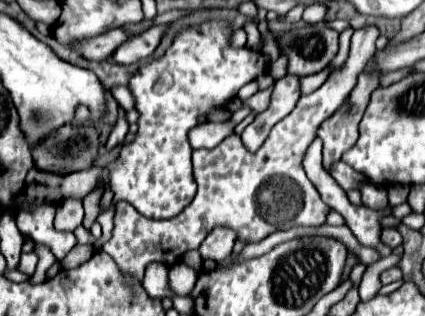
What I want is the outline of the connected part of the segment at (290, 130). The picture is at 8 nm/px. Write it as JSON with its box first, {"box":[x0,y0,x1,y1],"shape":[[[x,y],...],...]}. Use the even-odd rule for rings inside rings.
{"box":[98,26,378,282],"shape":[[[374,26],[356,30],[352,36],[350,56],[344,62],[344,66],[334,70],[318,90],[300,96],[296,108],[272,128],[270,136],[256,154],[250,154],[242,146],[240,136],[236,134],[230,134],[212,150],[206,148],[194,150],[192,164],[196,166],[198,192],[192,204],[184,208],[184,212],[180,212],[178,216],[168,220],[150,220],[144,218],[134,206],[118,202],[112,238],[98,250],[112,256],[122,276],[130,276],[142,282],[148,264],[152,262],[162,262],[164,266],[178,264],[188,250],[198,248],[204,242],[204,238],[210,234],[214,226],[230,226],[244,242],[260,242],[276,230],[326,224],[330,208],[322,202],[318,190],[306,178],[306,172],[302,168],[302,156],[308,144],[316,138],[316,128],[328,116],[332,116],[332,112],[336,112],[340,104],[344,104],[344,96],[348,96],[352,84],[356,84],[356,76],[366,68],[366,64],[376,54],[374,46],[376,38],[378,28]],[[276,192],[278,192],[278,214],[276,214]]]}

